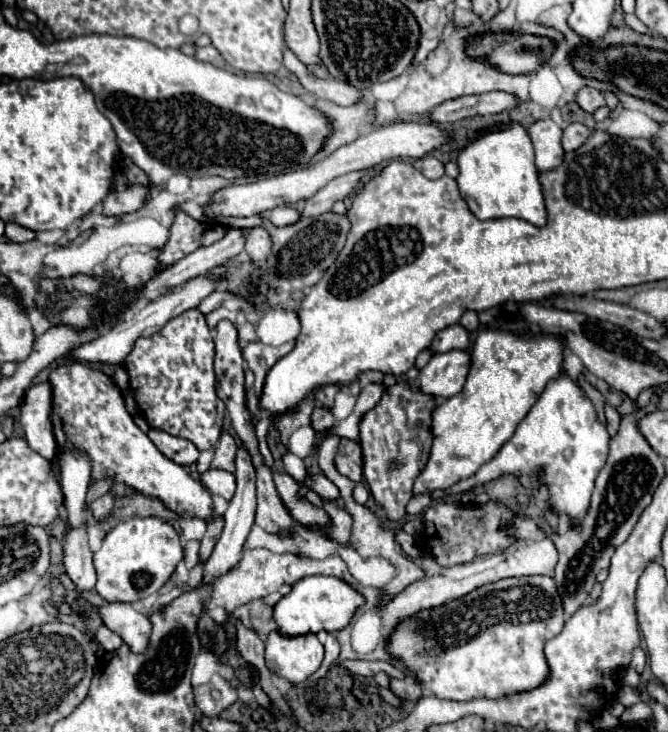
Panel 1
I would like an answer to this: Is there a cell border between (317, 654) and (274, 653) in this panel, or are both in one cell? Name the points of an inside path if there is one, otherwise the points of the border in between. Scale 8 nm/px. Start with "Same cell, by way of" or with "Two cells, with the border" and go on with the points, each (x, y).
Same cell, by way of (295, 655)

